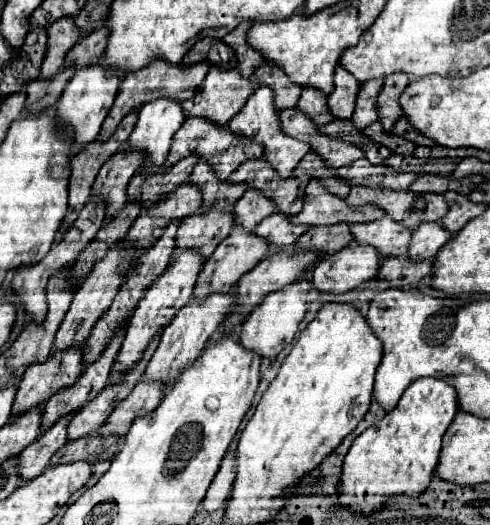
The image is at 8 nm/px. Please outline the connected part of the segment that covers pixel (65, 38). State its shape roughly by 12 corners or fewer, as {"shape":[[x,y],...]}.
{"shape":[[71,17],[47,29],[41,79],[51,79],[77,45]]}

